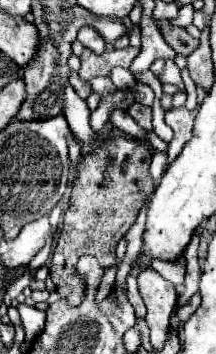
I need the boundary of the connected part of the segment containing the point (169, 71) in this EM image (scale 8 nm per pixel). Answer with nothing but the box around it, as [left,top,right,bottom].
[159,60,185,93]

